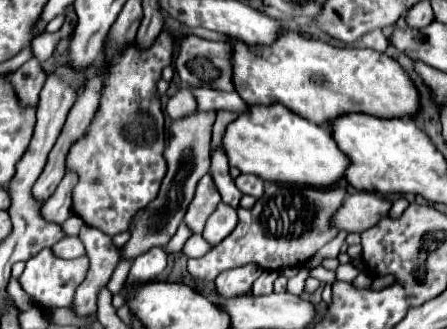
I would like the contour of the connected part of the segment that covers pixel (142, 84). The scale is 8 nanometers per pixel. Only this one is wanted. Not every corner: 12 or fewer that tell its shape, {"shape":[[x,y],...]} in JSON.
{"shape":[[174,38],[130,44],[70,148],[72,212],[108,236],[166,174],[156,94]]}

